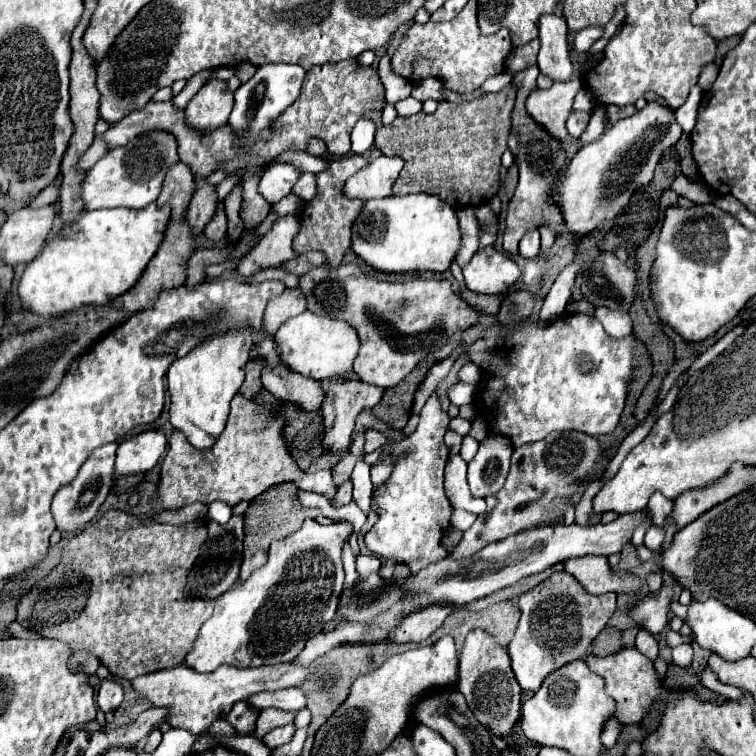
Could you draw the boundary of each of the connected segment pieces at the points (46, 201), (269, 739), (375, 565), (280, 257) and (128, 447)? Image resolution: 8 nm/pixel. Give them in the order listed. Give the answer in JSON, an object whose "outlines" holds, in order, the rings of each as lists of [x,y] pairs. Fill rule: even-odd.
{"outlines":[[[[49,185],[49,187],[45,187],[39,195],[37,195],[37,199],[31,203],[33,207],[43,207],[43,205],[51,205],[51,203],[57,203],[57,197],[59,197],[59,191],[57,191],[57,187],[55,185]]],[[[285,725],[285,727],[277,727],[273,731],[269,731],[265,737],[263,737],[263,743],[269,747],[269,749],[277,749],[281,745],[285,745],[295,733],[295,727],[293,725]]],[[[359,555],[357,557],[357,573],[361,577],[367,577],[367,575],[375,573],[379,569],[379,565],[381,565],[381,561],[373,555]]],[[[279,217],[271,231],[267,231],[267,235],[257,243],[257,247],[247,253],[237,271],[245,277],[253,277],[257,271],[281,267],[283,263],[295,259],[297,253],[293,251],[293,239],[299,233],[299,227],[299,217]]],[[[149,429],[123,441],[117,449],[115,479],[121,475],[145,473],[153,469],[165,449],[167,449],[167,437],[161,429]]]]}

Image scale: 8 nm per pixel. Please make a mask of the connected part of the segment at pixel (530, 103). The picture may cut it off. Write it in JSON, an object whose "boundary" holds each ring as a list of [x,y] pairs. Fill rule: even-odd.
{"boundary":[[[574,67],[573,77],[569,81],[559,81],[553,83],[549,89],[541,91],[535,89],[533,95],[529,95],[527,99],[527,111],[529,115],[545,129],[549,131],[551,137],[559,139],[565,145],[577,145],[577,139],[573,139],[567,129],[567,117],[571,113],[571,105],[573,99],[577,95],[577,91],[583,87],[581,82],[581,71]]]}

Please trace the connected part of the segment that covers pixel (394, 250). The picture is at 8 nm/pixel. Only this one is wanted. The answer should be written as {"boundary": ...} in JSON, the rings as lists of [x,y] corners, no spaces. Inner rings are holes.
{"boundary":[[[391,195],[365,201],[353,225],[353,251],[371,267],[385,273],[447,271],[461,249],[461,229],[455,209],[437,195]]]}

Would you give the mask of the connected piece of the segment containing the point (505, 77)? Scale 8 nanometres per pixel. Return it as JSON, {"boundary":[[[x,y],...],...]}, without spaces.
{"boundary":[[[501,73],[501,75],[493,77],[493,79],[487,79],[481,89],[483,89],[483,91],[493,91],[493,93],[497,93],[497,91],[509,87],[509,85],[511,85],[511,75],[509,75],[509,73]]]}

